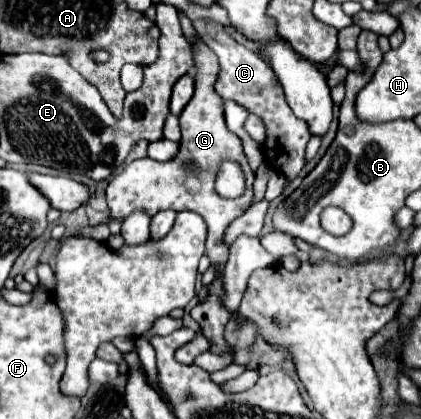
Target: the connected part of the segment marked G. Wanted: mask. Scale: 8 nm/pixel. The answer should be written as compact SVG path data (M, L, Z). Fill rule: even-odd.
M198 39L198 43L196 43L196 49L194 49L194 61L196 61L196 69L198 69L198 73L196 73L196 91L194 91L194 95L192 95L192 99L188 101L188 105L184 107L184 111L180 113L180 131L182 131L182 139L180 139L180 149L178 149L178 153L176 153L176 157L172 157L170 161L164 161L164 163L158 163L158 161L152 161L152 159L148 159L148 157L144 157L144 159L136 159L136 161L132 161L132 163L130 163L130 165L128 165L128 167L126 167L126 169L124 169L124 171L120 173L120 175L116 175L116 177L114 177L112 181L110 181L110 185L108 185L108 189L106 189L106 195L108 195L108 207L110 207L110 217L112 217L112 219L106 219L104 220L103 223L107 224L110 220L113 220L113 219L124 219L126 215L130 215L130 211L132 211L132 209L138 209L138 207L142 207L142 209L146 209L146 211L148 211L150 215L156 215L156 211L160 211L160 209L174 209L174 211L182 211L182 209L186 209L186 211L188 211L188 209L190 209L190 211L194 211L194 213L198 213L198 215L202 215L202 217L204 217L204 221L206 221L206 225L208 225L208 239L206 239L206 255L210 257L210 261L212 261L212 265L218 265L218 263L220 263L220 265L224 267L224 263L226 263L226 255L228 255L228 247L224 245L224 241L222 241L222 237L224 237L224 231L226 231L226 227L228 227L228 225L230 225L230 223L232 223L232 221L234 221L236 217L240 217L240 215L242 215L242 213L244 213L244 211L248 209L248 205L250 205L250 201L252 201L252 181L254 181L254 173L250 171L250 167L248 167L248 161L246 161L246 157L244 157L244 153L242 153L242 141L240 141L240 139L238 139L238 137L236 137L236 135L234 135L232 131L228 131L228 127L226 127L226 121L224 121L224 113L222 113L222 99L220 99L220 97L216 95L216 91L214 91L214 75L218 75L218 63L214 63L214 55L210 55L210 49L208 49L208 47L206 47L206 45L204 45L204 43L200 41L200 39ZM184 161L194 161L194 163L198 165L198 171L194 171L194 173L190 173L190 171L184 171L184 169L182 169L182 163L184 163ZM224 161L234 161L234 163L238 163L238 165L242 167L242 173L244 173L244 179L246 179L246 189L244 189L244 193L242 193L240 197L236 197L236 199L226 199L226 197L220 197L220 195L216 193L216 187L214 187L214 183L216 183L216 175L218 175L218 169L220 169L220 165L222 165Z

